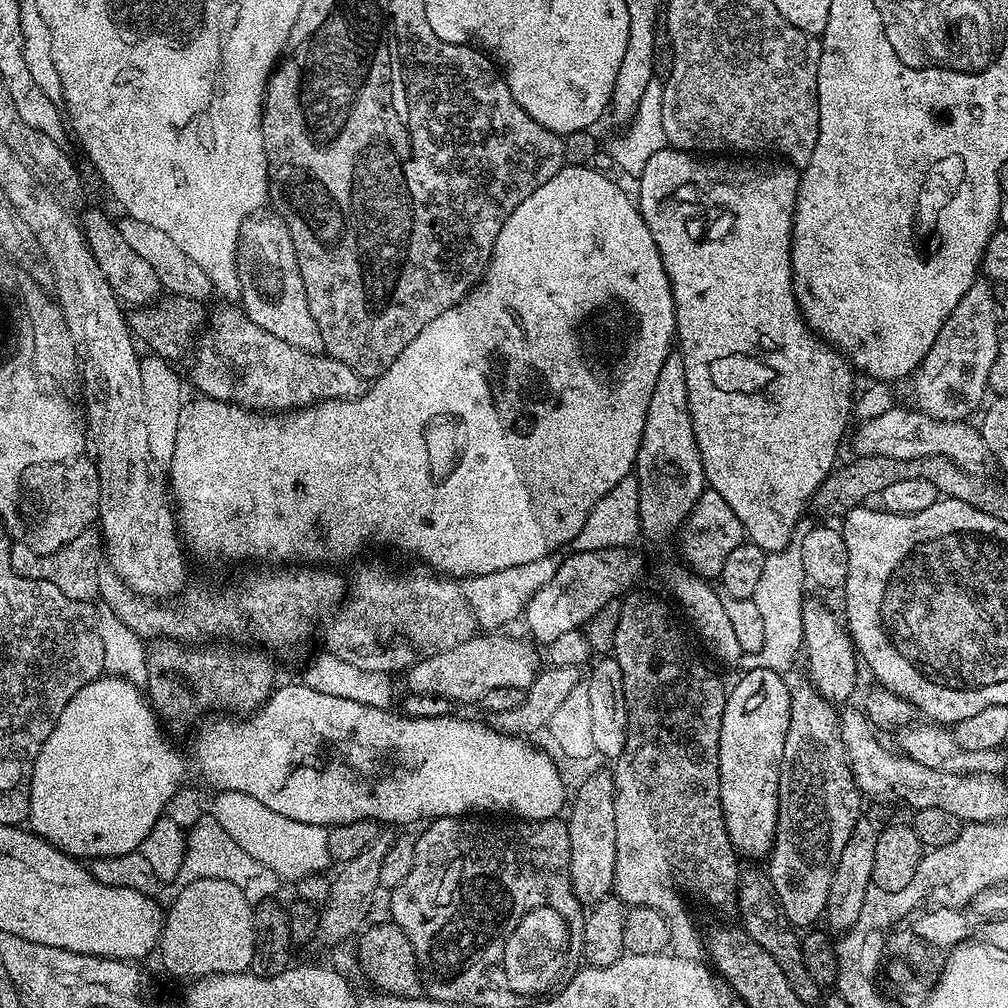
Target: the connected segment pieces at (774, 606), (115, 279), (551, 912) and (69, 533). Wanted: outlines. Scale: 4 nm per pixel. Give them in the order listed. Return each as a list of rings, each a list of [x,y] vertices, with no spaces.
[[[799,543],[787,544],[780,552],[769,552],[766,555],[766,566],[762,566],[762,574],[758,578],[758,590],[754,590],[752,599],[762,613],[764,627],[762,650],[745,655],[743,667],[765,668],[781,674],[796,664],[796,655],[801,655],[804,647],[804,627],[802,626],[802,610],[806,593],[806,577],[802,570],[802,550]]]
[[[88,208],[78,216],[78,223],[84,229],[84,238],[90,254],[94,254],[94,262],[98,262],[98,270],[102,270],[106,282],[110,282],[110,290],[114,290],[117,300],[128,306],[147,306],[161,299],[158,274],[154,274],[154,269],[122,239],[115,219],[111,220],[100,208]]]
[[[536,907],[528,911],[511,932],[503,951],[503,970],[510,990],[526,998],[547,993],[564,968],[570,935],[567,920],[552,907]]]
[[[86,458],[43,466],[35,474],[32,498],[36,498],[36,545],[33,550],[39,556],[45,556],[62,550],[74,542],[78,534],[97,523],[100,515],[100,483],[95,463]]]

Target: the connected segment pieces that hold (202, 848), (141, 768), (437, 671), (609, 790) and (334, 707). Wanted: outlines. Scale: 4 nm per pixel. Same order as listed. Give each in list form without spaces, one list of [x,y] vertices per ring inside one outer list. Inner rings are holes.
[[[204,814],[196,824],[187,829],[182,866],[180,866],[180,870],[174,879],[161,885],[156,895],[157,903],[164,908],[173,905],[178,894],[186,885],[202,878],[218,878],[220,881],[233,883],[253,906],[264,900],[273,899],[282,886],[282,879],[279,875],[272,868],[258,862],[248,852],[242,850],[240,845],[227,834],[220,823],[216,822],[210,814]]]
[[[104,674],[100,679],[82,686],[82,690],[78,690],[78,694],[74,694],[74,698],[70,698],[70,702],[66,702],[66,710],[62,710],[54,730],[50,730],[50,738],[44,740],[44,745],[40,747],[40,753],[32,767],[32,780],[28,783],[30,786],[30,806],[28,807],[27,819],[31,831],[46,842],[50,842],[58,850],[65,852],[67,856],[83,858],[88,862],[102,856],[117,856],[137,851],[146,836],[150,834],[150,830],[153,830],[154,824],[165,815],[167,804],[185,783],[184,760],[176,753],[175,746],[167,738],[169,739],[151,703],[137,685],[131,684],[121,676]]]
[[[477,634],[453,649],[413,664],[406,672],[407,691],[439,697],[456,705],[483,701],[484,695],[494,690],[494,686],[528,689],[542,668],[541,653],[540,656],[536,653],[537,645],[531,639],[519,640],[516,636],[504,635],[508,634]]]
[[[592,772],[576,788],[576,797],[571,797],[570,811],[566,816],[570,834],[570,882],[574,894],[582,902],[595,902],[604,899],[612,892],[614,882],[614,862],[616,861],[616,823],[614,822],[614,782],[613,773]]]
[[[297,682],[297,684],[284,684],[281,683],[279,687],[273,691],[272,695],[268,697],[268,701],[262,705],[262,707],[256,709],[255,713],[249,715],[247,718],[224,718],[228,720],[212,720],[209,719],[204,729],[196,736],[196,756],[200,759],[200,772],[204,775],[204,780],[208,784],[213,784],[216,790],[226,791],[241,791],[244,794],[253,795],[254,798],[258,798],[259,802],[263,805],[270,807],[277,814],[285,815],[286,818],[293,819],[295,822],[321,824],[323,826],[331,826],[334,824],[345,824],[346,822],[358,822],[359,820],[374,820],[384,826],[392,826],[388,824],[416,824],[419,820],[423,822],[431,822],[433,820],[441,820],[444,816],[455,816],[457,818],[463,817],[465,814],[480,814],[476,812],[508,812],[512,811],[514,815],[520,816],[521,821],[535,822],[538,820],[555,820],[565,811],[566,808],[566,796],[564,800],[564,780],[560,777],[560,772],[556,769],[556,764],[547,756],[544,752],[539,752],[527,739],[519,736],[506,735],[502,732],[495,732],[483,723],[480,724],[476,720],[459,720],[455,714],[449,714],[447,716],[440,717],[410,717],[403,714],[395,714],[394,711],[387,708],[378,709],[371,708],[368,705],[362,705],[360,702],[354,702],[347,698],[334,698],[333,695],[319,693],[318,690],[309,688],[307,684],[303,682]]]

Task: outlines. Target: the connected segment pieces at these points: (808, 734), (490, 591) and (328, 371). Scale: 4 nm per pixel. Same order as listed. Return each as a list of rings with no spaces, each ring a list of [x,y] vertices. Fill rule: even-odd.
[[[804,682],[801,688],[792,688],[790,698],[790,730],[786,730],[786,750],[782,754],[782,766],[780,767],[780,785],[778,786],[778,826],[776,827],[776,840],[772,843],[772,851],[766,857],[766,871],[768,881],[772,884],[772,890],[776,894],[776,899],[780,901],[780,908],[784,912],[784,917],[788,923],[797,930],[808,930],[817,919],[823,917],[826,898],[830,894],[830,881],[834,879],[834,870],[838,866],[838,858],[842,858],[842,849],[846,847],[846,841],[854,830],[857,820],[861,819],[860,800],[862,793],[856,786],[856,780],[852,776],[852,770],[848,766],[848,758],[844,755],[844,743],[840,737],[840,712],[837,705],[829,701],[819,693],[811,683]]]
[[[553,554],[535,562],[525,562],[523,566],[510,566],[510,570],[494,570],[494,574],[467,577],[462,587],[477,625],[484,630],[504,630],[511,620],[519,621],[530,598],[534,598],[550,578],[554,578],[560,561],[561,557]]]
[[[224,306],[209,315],[192,360],[192,384],[201,397],[240,404],[253,412],[287,414],[321,400],[357,400],[370,384],[333,356],[298,350],[262,330],[240,306]]]

